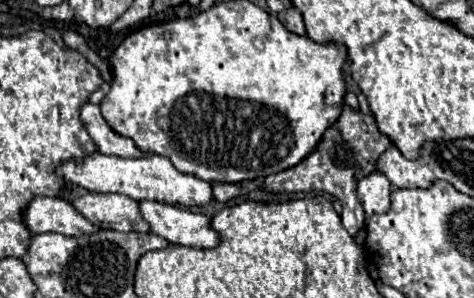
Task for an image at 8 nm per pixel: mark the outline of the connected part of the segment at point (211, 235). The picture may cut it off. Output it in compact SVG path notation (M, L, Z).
M148 200L140 202L140 212L150 224L152 234L162 236L172 244L190 248L214 248L220 244L218 232L204 214Z

